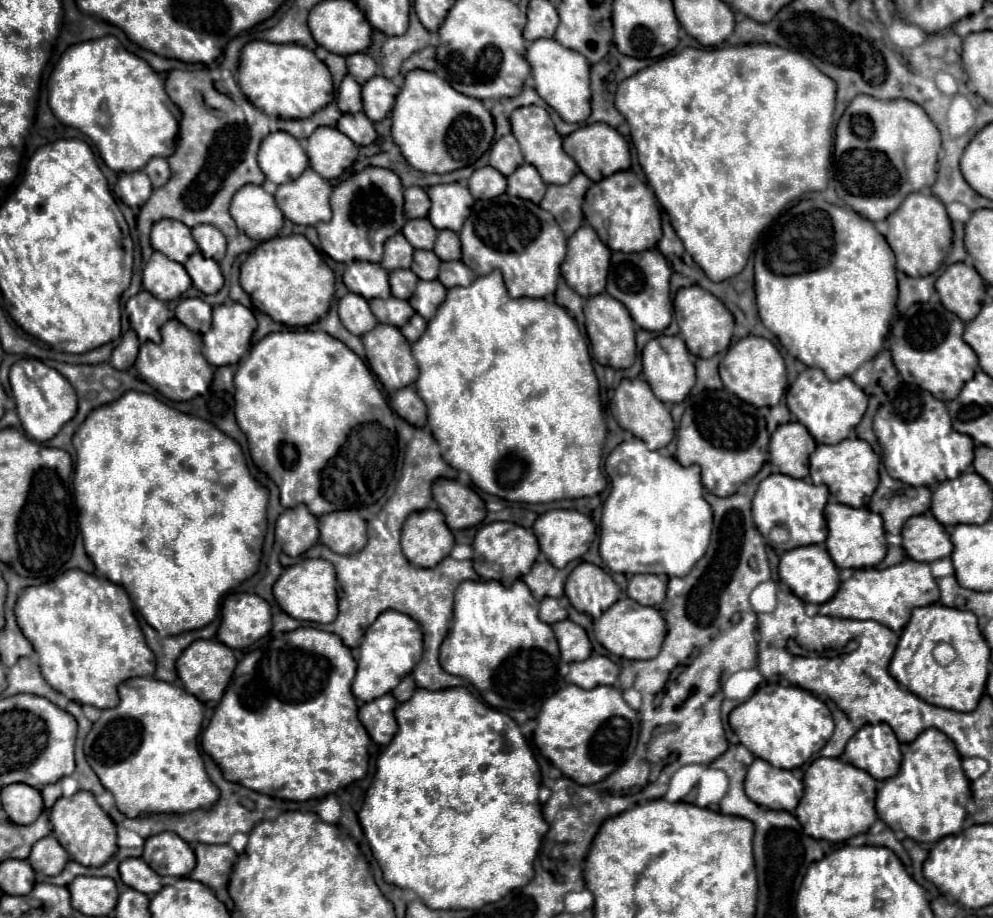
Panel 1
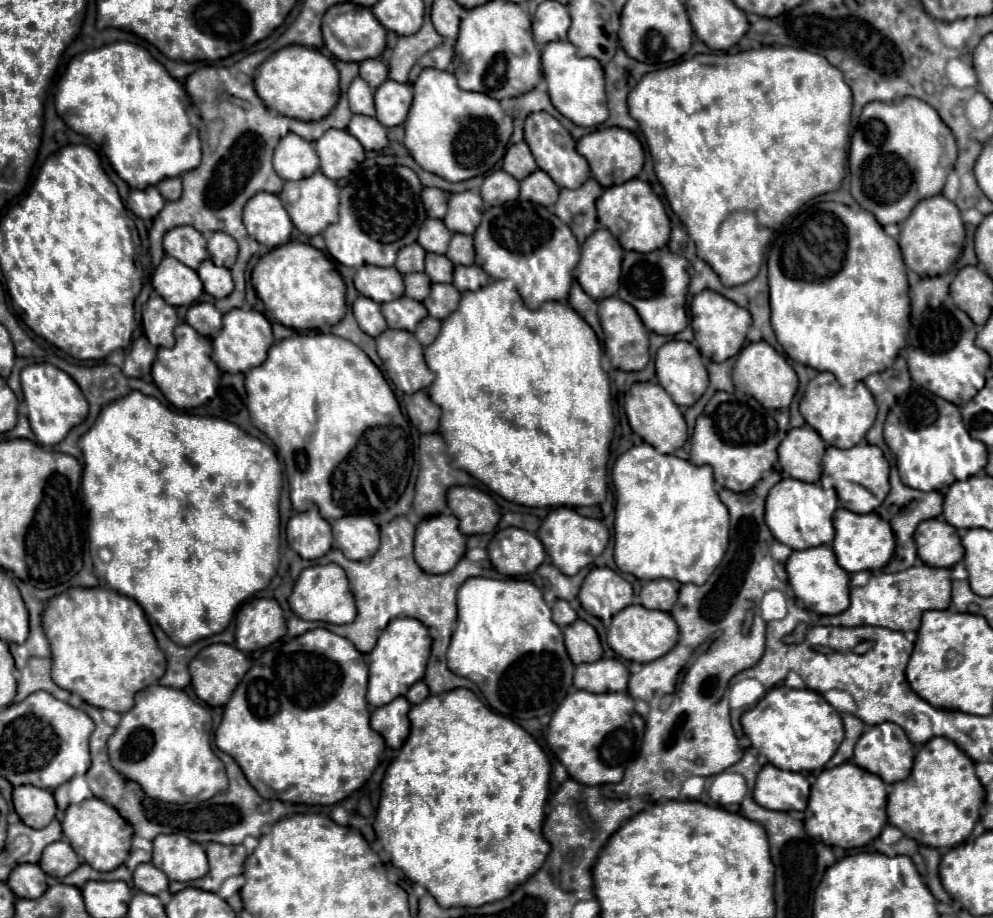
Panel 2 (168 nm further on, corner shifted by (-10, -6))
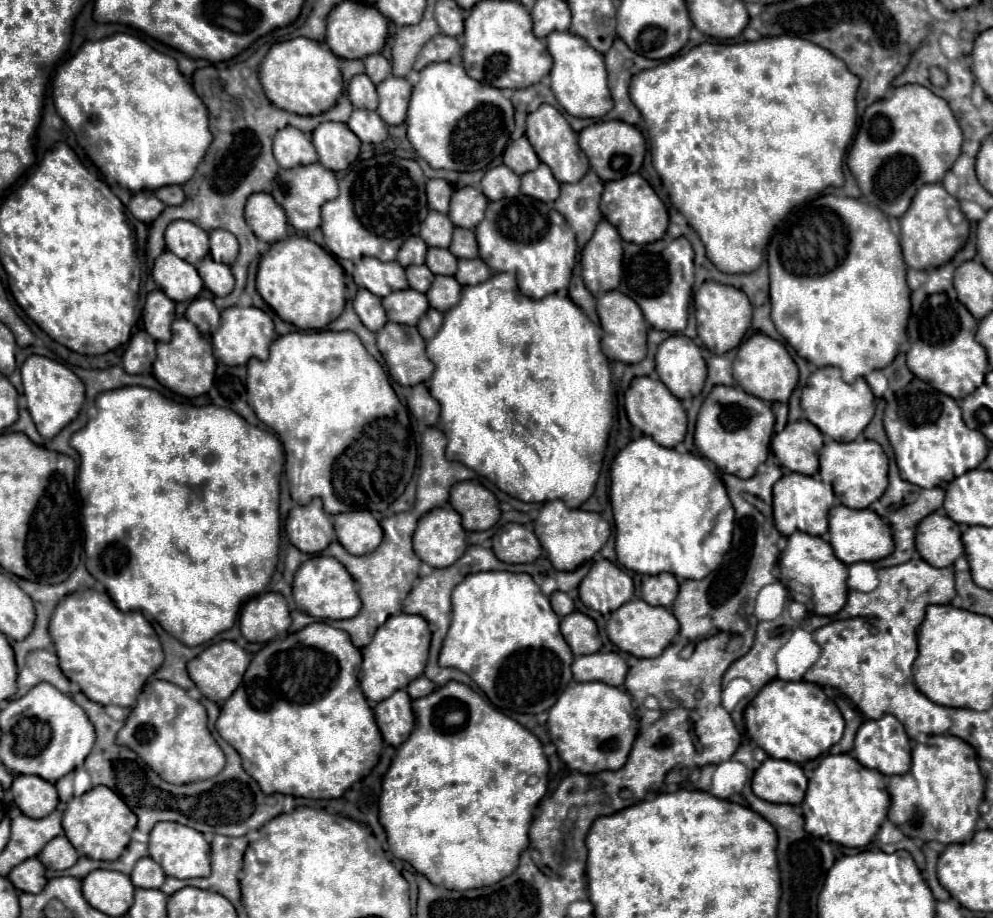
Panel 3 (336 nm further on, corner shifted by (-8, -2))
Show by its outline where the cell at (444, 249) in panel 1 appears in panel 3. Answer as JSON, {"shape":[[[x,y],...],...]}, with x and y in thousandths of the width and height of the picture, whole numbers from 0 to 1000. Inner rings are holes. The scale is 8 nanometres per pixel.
{"shape":[[[459,247],[457,249],[457,256],[455,256],[455,267],[453,267],[453,273],[459,278],[459,280],[467,280],[467,282],[477,282],[481,280],[481,267],[479,267],[479,256],[475,249],[463,249]]]}

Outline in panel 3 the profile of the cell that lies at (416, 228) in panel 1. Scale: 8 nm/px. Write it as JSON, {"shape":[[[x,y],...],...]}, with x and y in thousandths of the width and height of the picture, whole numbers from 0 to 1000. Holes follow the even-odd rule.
{"shape":[[[433,230],[427,239],[427,245],[423,247],[423,258],[431,269],[451,269],[455,263],[457,245],[451,234]]]}

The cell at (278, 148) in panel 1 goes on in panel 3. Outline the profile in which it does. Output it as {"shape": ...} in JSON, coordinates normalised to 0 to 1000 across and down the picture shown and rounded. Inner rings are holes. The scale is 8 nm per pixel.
{"shape":[[[286,138],[276,149],[276,171],[282,182],[294,184],[320,175],[320,167],[308,145],[298,138]]]}

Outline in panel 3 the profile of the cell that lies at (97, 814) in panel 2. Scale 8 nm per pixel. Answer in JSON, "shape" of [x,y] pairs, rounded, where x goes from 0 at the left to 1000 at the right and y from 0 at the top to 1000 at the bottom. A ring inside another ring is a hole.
{"shape":[[[99,855],[68,875],[62,890],[62,901],[81,931],[101,938],[117,938],[131,918],[133,905],[137,903],[137,888],[113,859]]]}

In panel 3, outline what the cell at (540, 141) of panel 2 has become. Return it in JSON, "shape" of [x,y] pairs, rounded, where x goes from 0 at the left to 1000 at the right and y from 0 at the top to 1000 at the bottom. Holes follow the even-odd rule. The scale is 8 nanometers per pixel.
{"shape":[[[548,112],[532,125],[530,149],[536,156],[536,160],[540,162],[540,169],[544,171],[544,175],[556,184],[558,193],[564,199],[580,199],[580,197],[584,197],[584,193],[588,193],[588,188],[592,188],[594,180],[592,180],[590,167],[582,158],[582,145],[576,143],[576,138],[568,130],[568,125],[562,119],[558,119],[556,114]]]}

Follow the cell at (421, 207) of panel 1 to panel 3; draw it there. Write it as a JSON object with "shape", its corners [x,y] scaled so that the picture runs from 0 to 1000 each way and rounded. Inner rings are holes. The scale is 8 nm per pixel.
{"shape":[[[431,195],[429,199],[429,212],[431,212],[431,225],[443,232],[451,232],[451,223],[455,217],[457,204],[451,202],[451,197],[443,195]]]}

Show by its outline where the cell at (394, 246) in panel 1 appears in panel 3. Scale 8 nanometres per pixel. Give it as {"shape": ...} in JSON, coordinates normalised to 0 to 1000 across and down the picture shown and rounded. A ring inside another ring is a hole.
{"shape":[[[413,258],[413,260],[403,269],[403,276],[401,276],[399,284],[401,284],[405,291],[425,289],[427,282],[429,282],[429,273],[431,273],[431,267],[427,267],[427,263],[425,263],[423,258]]]}

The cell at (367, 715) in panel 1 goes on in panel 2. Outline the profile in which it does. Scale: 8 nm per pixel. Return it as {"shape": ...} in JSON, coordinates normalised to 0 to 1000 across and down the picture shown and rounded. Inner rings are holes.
{"shape":[[[401,759],[395,766],[381,770],[373,781],[373,792],[383,798],[395,816],[403,816],[413,798],[411,772],[413,766],[407,759]]]}

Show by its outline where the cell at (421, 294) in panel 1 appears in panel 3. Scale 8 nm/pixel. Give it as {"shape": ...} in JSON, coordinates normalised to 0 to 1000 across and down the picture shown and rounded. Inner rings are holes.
{"shape":[[[439,300],[439,304],[437,304],[435,313],[431,315],[429,324],[433,328],[433,334],[447,341],[455,332],[459,332],[459,328],[463,328],[463,317],[465,317],[465,310],[457,302]]]}

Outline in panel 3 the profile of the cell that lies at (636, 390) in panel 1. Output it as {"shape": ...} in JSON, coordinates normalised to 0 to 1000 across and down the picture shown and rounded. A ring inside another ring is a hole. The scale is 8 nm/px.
{"shape":[[[638,411],[630,426],[630,450],[638,465],[642,465],[649,474],[655,474],[667,487],[681,487],[691,474],[691,448],[671,419],[659,411]]]}

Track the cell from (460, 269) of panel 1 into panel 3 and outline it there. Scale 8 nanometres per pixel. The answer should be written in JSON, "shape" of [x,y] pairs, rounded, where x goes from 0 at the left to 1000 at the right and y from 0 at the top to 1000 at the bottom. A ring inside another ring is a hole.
{"shape":[[[479,280],[479,282],[463,282],[461,295],[457,302],[459,306],[463,306],[463,310],[481,310],[483,306],[489,306],[493,300],[495,297],[491,289],[487,289],[487,284]]]}

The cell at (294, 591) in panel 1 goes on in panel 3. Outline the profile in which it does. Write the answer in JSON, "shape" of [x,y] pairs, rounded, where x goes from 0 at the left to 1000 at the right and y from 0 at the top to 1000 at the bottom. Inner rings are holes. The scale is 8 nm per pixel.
{"shape":[[[328,605],[312,607],[310,611],[306,611],[300,618],[300,622],[296,626],[294,644],[296,644],[298,661],[320,674],[352,674],[365,661],[354,626],[346,620],[346,615],[342,615],[340,609],[328,607]]]}

